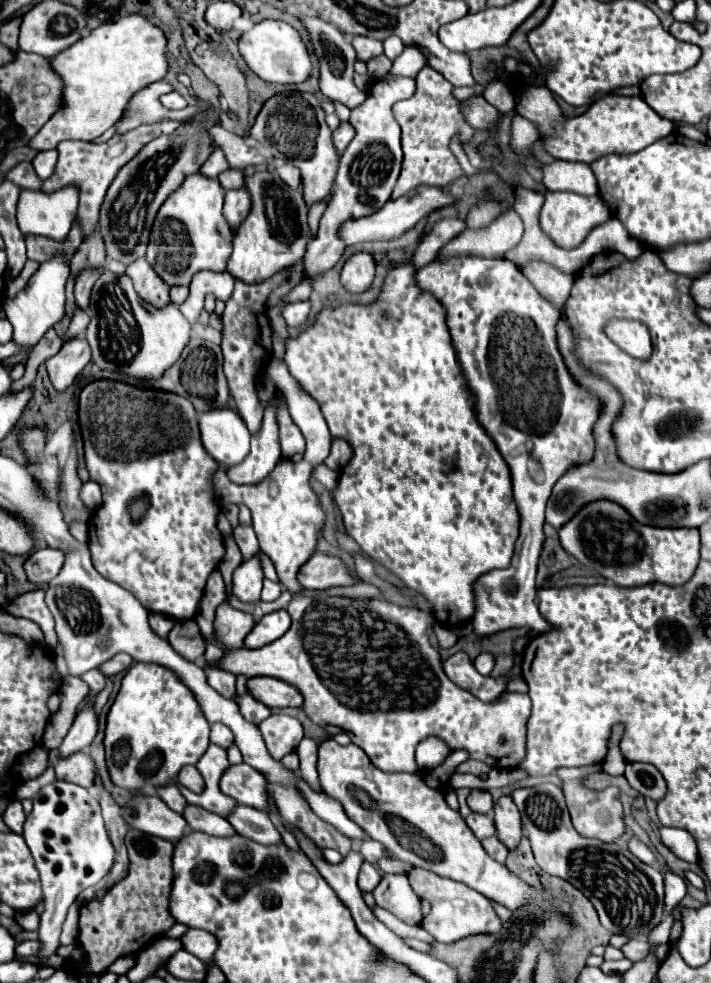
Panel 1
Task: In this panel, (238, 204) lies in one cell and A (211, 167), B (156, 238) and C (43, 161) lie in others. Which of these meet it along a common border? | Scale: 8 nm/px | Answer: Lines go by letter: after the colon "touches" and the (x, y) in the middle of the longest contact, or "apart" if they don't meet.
A: apart
B: touches (224, 214)
C: apart

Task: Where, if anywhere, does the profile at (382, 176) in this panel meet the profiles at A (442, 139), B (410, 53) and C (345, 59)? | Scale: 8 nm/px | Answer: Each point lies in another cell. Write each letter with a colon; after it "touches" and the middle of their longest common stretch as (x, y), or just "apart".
A: touches (400, 134)
B: touches (400, 76)
C: touches (362, 102)

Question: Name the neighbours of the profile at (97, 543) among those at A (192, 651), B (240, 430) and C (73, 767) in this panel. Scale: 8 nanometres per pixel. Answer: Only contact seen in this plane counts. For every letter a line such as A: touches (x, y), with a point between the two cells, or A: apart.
A: touches (184, 619)
B: touches (203, 445)
C: apart

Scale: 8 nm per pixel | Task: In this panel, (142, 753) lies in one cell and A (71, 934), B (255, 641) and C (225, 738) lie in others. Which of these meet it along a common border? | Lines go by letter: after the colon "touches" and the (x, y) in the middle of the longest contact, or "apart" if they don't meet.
A: apart
B: apart
C: touches (209, 733)

